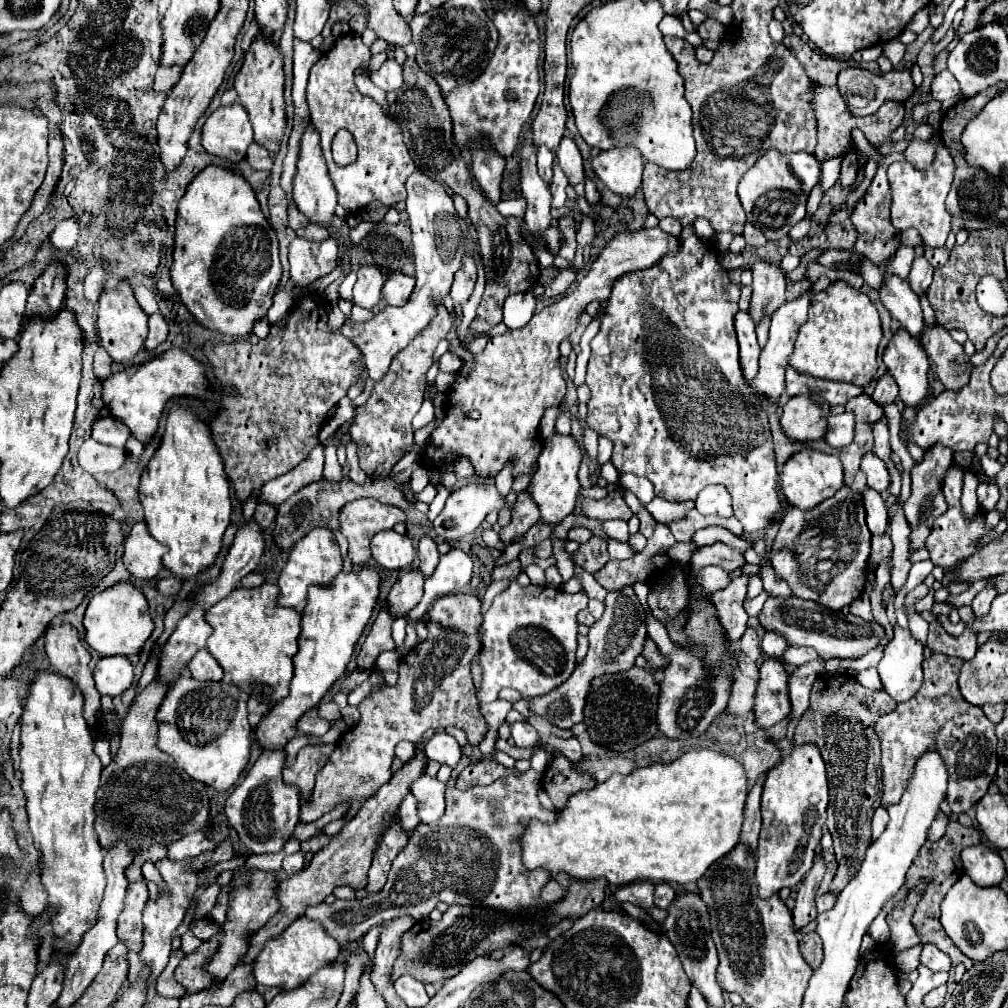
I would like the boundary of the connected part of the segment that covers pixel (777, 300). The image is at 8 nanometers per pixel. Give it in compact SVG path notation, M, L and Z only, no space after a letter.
M758 262L752 266L754 282L752 282L752 300L750 300L750 316L754 324L760 324L764 316L770 316L786 302L786 276L780 266Z

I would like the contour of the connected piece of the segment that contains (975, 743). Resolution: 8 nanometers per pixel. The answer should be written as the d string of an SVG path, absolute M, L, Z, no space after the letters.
M932 654L924 660L924 684L918 690L918 694L898 704L892 712L882 714L874 730L882 744L882 806L888 808L890 804L896 804L900 800L906 782L912 774L914 762L924 754L928 748L938 748L942 758L948 764L950 772L950 790L948 796L952 796L952 812L968 812L972 806L980 802L982 796L986 796L988 786L994 780L996 774L996 734L994 724L984 716L984 712L972 704L968 704L960 696L958 686L958 674L964 660L952 658L946 654Z

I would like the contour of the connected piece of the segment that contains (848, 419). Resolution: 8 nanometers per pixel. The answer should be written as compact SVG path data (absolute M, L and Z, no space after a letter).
M850 412L830 416L828 418L828 432L826 432L824 440L830 446L844 448L854 440L854 426L856 426L856 420L854 420L854 416Z

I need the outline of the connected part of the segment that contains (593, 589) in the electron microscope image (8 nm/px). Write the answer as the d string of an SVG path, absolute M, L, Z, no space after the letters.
M574 564L574 576L580 580L582 584L582 590L592 596L592 598L598 598L598 600L604 600L604 596L608 594L606 588L602 588L598 584L598 580L590 574L590 572L584 572L584 568L578 568L578 564Z

